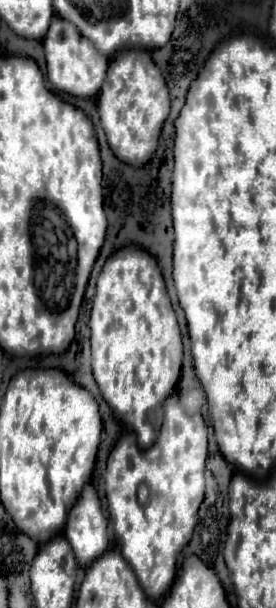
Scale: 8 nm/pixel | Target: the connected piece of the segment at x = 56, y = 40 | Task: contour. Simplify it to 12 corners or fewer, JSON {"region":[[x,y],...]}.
{"region":[[55,16],[43,46],[53,88],[97,96],[109,58]]}

